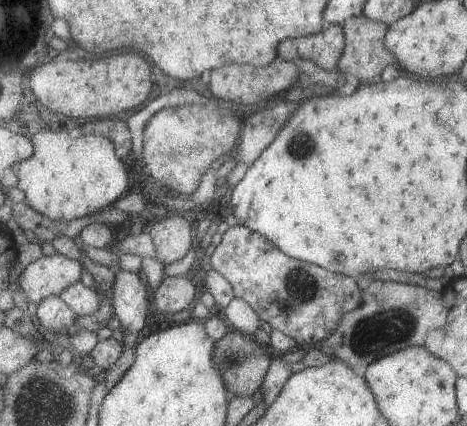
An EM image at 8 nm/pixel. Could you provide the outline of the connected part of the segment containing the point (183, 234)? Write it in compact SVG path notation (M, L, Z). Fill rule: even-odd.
M172 212L148 227L155 251L164 266L183 259L193 245L196 234L187 216L187 214Z

